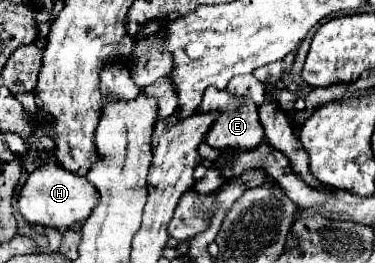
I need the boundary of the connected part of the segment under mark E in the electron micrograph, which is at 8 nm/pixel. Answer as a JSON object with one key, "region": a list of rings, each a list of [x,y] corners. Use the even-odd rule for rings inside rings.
{"region":[[[207,89],[203,93],[203,101],[201,107],[207,107],[207,111],[217,113],[217,119],[213,121],[211,129],[205,135],[205,143],[215,147],[215,149],[223,149],[223,147],[239,147],[239,149],[253,149],[255,145],[259,145],[259,141],[263,141],[265,133],[263,127],[259,123],[259,115],[257,115],[257,105],[251,103],[249,99],[237,99],[233,97],[227,89],[219,91],[219,89]]]}

